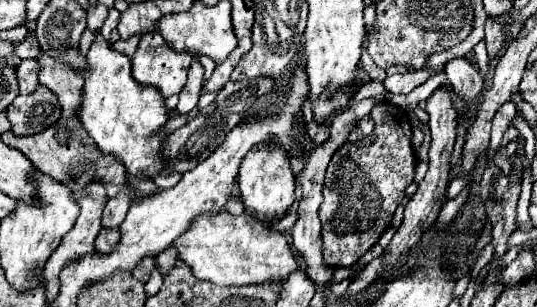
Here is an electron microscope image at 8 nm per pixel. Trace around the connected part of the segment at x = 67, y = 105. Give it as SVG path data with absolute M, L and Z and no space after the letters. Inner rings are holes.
M40 52L38 62L42 66L40 82L56 94L62 108L62 116L78 120L76 110L80 108L80 94L84 86L84 80L80 78L80 74L76 74L70 66L64 66L54 58L46 56L44 52Z

